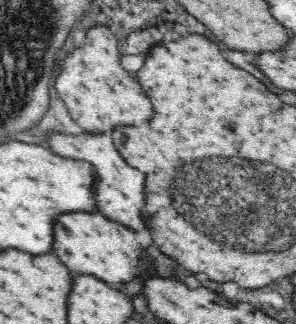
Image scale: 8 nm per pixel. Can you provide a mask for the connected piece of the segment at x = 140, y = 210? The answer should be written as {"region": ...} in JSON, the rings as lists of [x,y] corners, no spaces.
{"region":[[[54,134],[47,146],[55,154],[75,160],[87,161],[96,168],[98,175],[96,203],[100,213],[111,221],[118,222],[132,231],[149,231],[145,224],[144,207],[146,203],[145,179],[146,175],[142,170],[136,169],[126,163],[126,160],[114,146],[113,134],[86,134],[68,135]]]}

